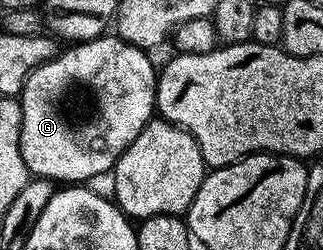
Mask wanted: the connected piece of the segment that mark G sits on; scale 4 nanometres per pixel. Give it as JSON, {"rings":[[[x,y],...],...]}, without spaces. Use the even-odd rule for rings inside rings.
{"rings":[[[116,37],[90,39],[88,43],[79,43],[70,46],[68,49],[70,51],[62,50],[51,62],[37,67],[25,78],[25,86],[22,87],[19,96],[21,105],[21,152],[27,169],[34,176],[49,178],[54,181],[89,181],[85,179],[93,179],[96,175],[103,174],[104,171],[105,174],[112,172],[113,166],[117,164],[117,158],[125,152],[127,145],[131,145],[131,141],[135,141],[135,137],[139,137],[139,133],[148,125],[149,120],[154,118],[157,106],[157,76],[159,71],[156,66],[153,68],[152,61],[145,56],[148,54],[142,48],[132,47],[131,44]]]}

